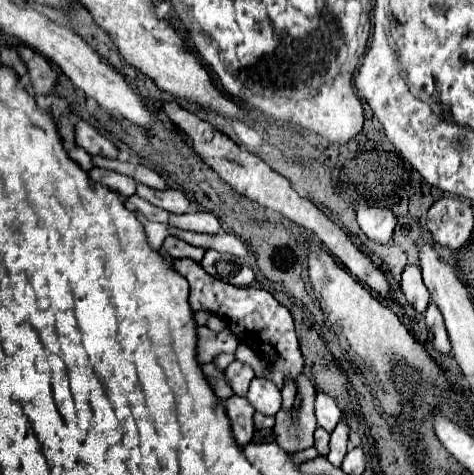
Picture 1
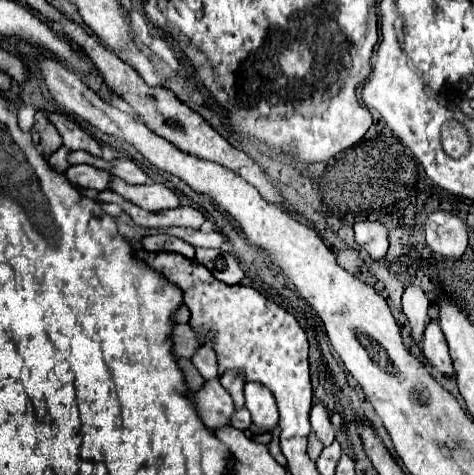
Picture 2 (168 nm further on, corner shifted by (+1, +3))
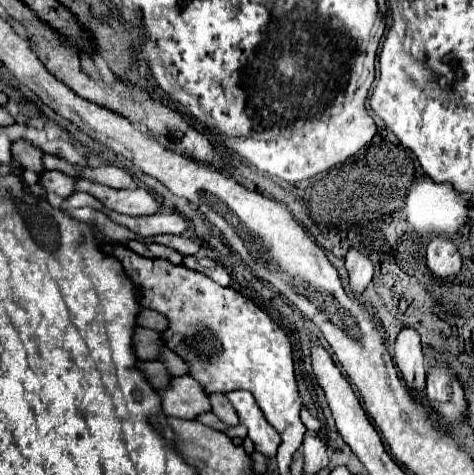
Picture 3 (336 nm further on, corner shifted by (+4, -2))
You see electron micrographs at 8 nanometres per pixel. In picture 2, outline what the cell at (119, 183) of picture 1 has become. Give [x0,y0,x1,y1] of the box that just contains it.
[67,164,111,192]

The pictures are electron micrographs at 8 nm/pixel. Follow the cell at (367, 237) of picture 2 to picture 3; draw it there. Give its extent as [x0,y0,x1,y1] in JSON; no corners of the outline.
[346,249,374,297]

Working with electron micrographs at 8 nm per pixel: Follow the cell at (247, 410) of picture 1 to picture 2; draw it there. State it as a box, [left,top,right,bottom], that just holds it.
[193,380,235,430]

